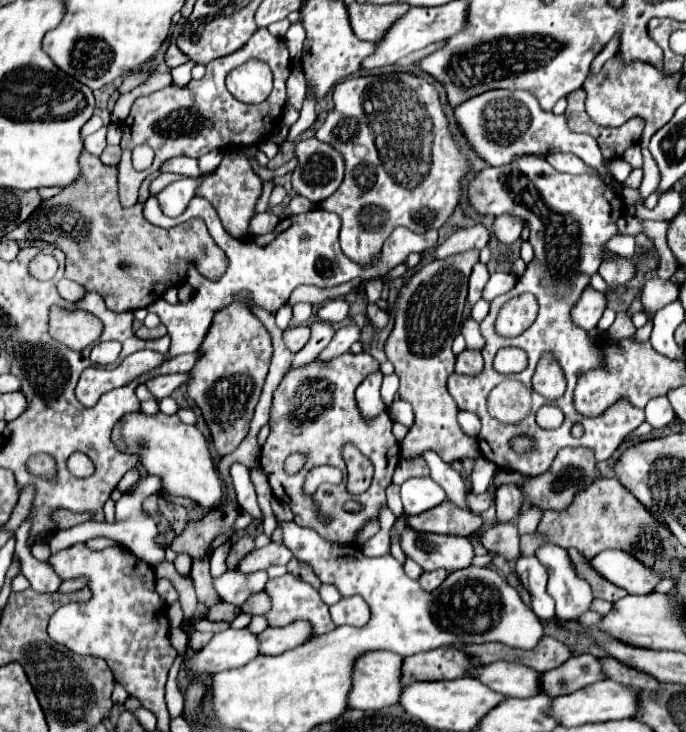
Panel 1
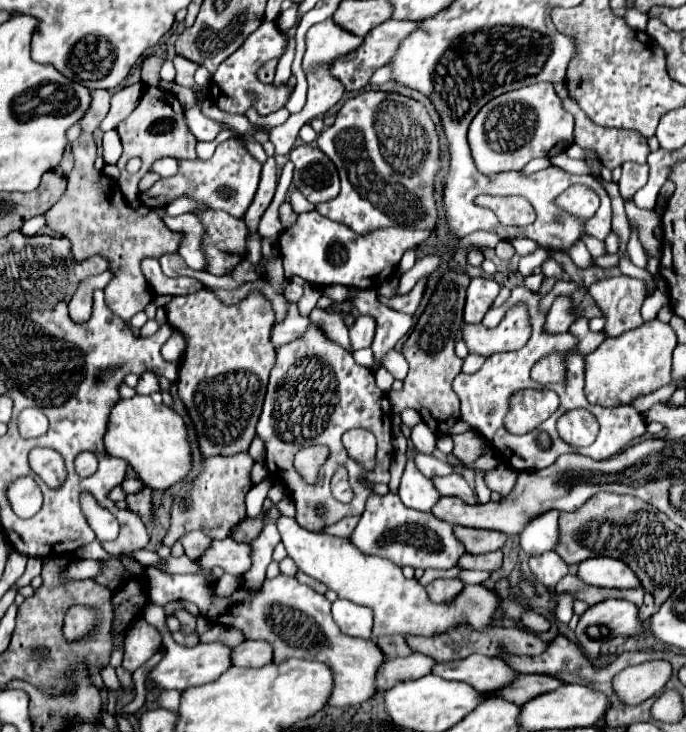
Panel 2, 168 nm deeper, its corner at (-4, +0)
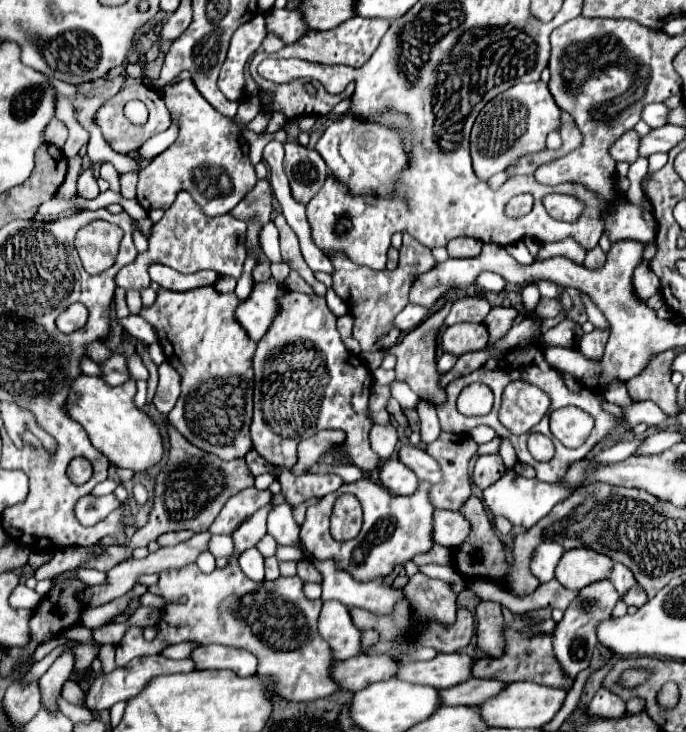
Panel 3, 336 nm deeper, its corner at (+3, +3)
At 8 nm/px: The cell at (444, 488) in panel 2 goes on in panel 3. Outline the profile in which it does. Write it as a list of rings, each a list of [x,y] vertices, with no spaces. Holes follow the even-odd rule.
[[[402,446],[398,450],[398,458],[408,466],[412,468],[412,472],[420,478],[420,480],[426,480],[426,482],[432,482],[436,484],[442,476],[440,476],[440,466],[438,462],[428,456],[426,450],[422,448],[416,448],[416,446]]]

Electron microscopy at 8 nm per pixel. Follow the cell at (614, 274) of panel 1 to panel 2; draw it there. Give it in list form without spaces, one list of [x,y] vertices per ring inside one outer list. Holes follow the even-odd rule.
[[[627,275],[607,277],[595,281],[589,287],[589,293],[595,297],[601,311],[609,317],[605,325],[607,337],[617,337],[625,331],[631,331],[643,323],[639,311],[645,299],[645,285],[643,281],[631,279]]]

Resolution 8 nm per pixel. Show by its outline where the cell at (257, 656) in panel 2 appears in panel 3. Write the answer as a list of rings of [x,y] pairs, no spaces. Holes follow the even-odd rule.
[[[220,644],[198,646],[190,654],[198,670],[232,670],[238,676],[256,674],[256,656],[248,650],[236,650]]]

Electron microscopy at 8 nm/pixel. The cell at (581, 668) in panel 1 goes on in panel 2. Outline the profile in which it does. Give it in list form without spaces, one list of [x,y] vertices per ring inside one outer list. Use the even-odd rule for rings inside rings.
[[[545,673],[519,675],[513,681],[513,685],[509,685],[493,695],[501,695],[515,705],[525,705],[527,701],[531,701],[531,697],[539,697],[539,693],[549,693],[561,685],[563,685],[563,681],[559,681],[557,677],[547,677]]]

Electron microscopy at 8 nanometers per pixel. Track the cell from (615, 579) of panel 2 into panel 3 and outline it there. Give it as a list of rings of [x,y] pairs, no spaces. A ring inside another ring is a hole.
[[[588,548],[566,550],[556,568],[556,580],[568,590],[582,590],[592,582],[608,578],[610,568],[612,560],[600,552]]]

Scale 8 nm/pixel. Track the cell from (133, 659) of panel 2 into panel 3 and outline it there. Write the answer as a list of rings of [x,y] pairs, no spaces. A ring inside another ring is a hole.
[[[272,502],[262,506],[234,530],[234,554],[228,558],[226,568],[216,568],[214,572],[204,574],[196,564],[188,564],[180,570],[160,572],[158,584],[148,586],[152,594],[166,600],[162,618],[156,624],[158,634],[152,642],[146,642],[142,628],[130,628],[116,646],[118,668],[126,666],[132,658],[160,654],[166,646],[180,642],[224,644],[252,652],[258,658],[258,674],[272,680],[268,690],[284,700],[310,702],[326,698],[338,690],[330,678],[330,666],[334,662],[332,652],[316,628],[322,602],[304,596],[302,580],[298,576],[280,576],[274,582],[254,582],[242,574],[238,564],[240,554],[264,538],[266,516],[272,508]],[[182,596],[186,596],[186,602],[180,602]]]

